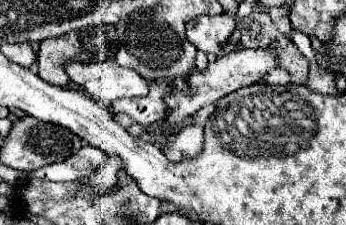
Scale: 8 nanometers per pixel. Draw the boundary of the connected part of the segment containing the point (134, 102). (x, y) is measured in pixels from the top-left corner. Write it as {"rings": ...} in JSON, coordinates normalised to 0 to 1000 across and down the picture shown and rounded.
{"rings":[[[422,360],[439,378],[434,413],[422,431],[387,431],[387,440],[341,440],[324,458],[329,502],[364,502],[387,529],[387,547],[405,547],[416,564],[434,564],[474,529],[474,413],[497,396],[491,360]]]}

